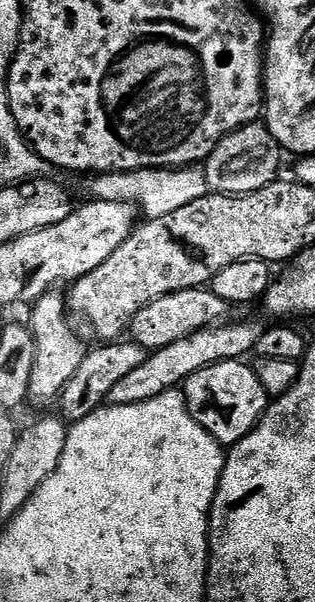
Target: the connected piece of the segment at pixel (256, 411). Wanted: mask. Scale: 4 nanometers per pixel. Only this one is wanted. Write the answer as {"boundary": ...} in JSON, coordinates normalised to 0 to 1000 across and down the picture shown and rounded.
{"boundary":[[[768,596],[676,603],[610,620],[584,633],[584,654],[610,693],[622,693],[622,699],[717,746],[749,741],[800,719],[863,668],[838,640],[825,640],[825,626],[813,626],[803,608]]]}

